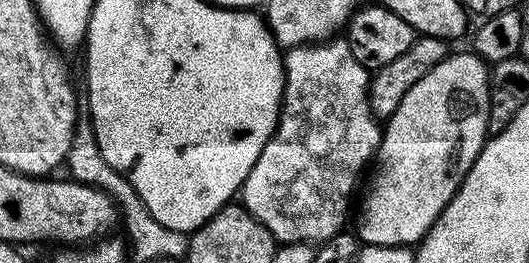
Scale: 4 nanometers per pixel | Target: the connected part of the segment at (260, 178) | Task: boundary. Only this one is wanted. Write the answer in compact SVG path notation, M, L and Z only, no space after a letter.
M335 38L293 47L284 54L283 106L279 109L279 123L241 188L242 206L254 219L261 221L280 244L322 245L346 228L343 226L351 211L355 186L363 170L365 175L374 160L383 136L380 120L371 111L369 72L353 57L346 38Z

